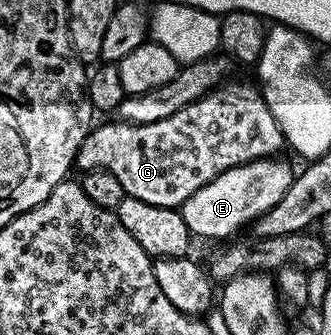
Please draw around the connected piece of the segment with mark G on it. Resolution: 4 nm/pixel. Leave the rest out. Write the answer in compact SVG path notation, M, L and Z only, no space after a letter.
M225 80L224 84L217 85L202 99L198 99L194 103L190 103L186 107L182 107L182 111L174 111L174 115L170 115L166 119L158 119L158 123L142 123L141 125L132 125L128 121L119 119L108 119L105 125L97 124L88 130L86 139L82 139L82 147L78 147L76 152L75 168L80 171L89 169L105 169L110 171L110 175L114 175L118 179L118 183L122 183L125 194L134 199L142 199L142 203L154 203L158 207L170 207L171 209L179 209L181 205L186 203L186 199L190 199L190 195L194 195L194 191L198 191L202 187L206 187L206 183L210 183L218 175L222 175L226 171L230 171L239 165L249 165L252 161L262 161L272 159L277 156L276 153L281 148L285 148L286 142L282 131L278 127L278 123L274 119L274 115L270 115L270 107L266 107L264 102L264 94L260 92L255 84L252 85L248 81L232 81Z

